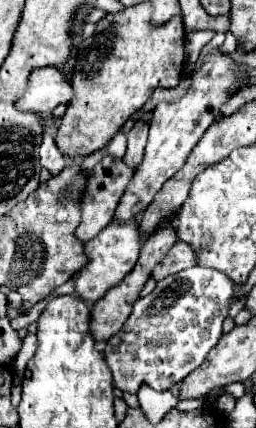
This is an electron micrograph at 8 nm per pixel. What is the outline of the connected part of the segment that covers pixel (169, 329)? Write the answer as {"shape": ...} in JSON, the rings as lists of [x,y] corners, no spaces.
{"shape":[[[200,265],[158,281],[150,295],[136,301],[122,331],[104,349],[114,385],[130,393],[144,383],[166,391],[190,375],[222,337],[222,321],[234,303],[234,287],[236,283],[226,273]]]}

